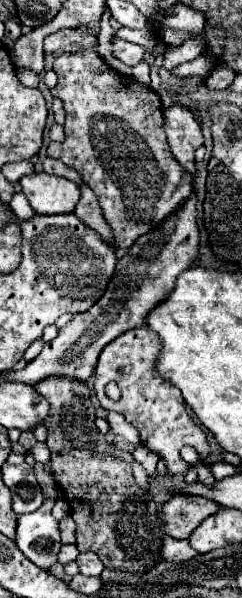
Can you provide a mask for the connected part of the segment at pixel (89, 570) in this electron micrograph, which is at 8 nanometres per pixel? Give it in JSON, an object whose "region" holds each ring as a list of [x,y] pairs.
{"region":[[[94,552],[80,554],[76,558],[76,562],[80,566],[80,574],[84,574],[84,576],[100,576],[102,570],[104,570],[104,564],[100,562],[98,554],[94,554]]]}

